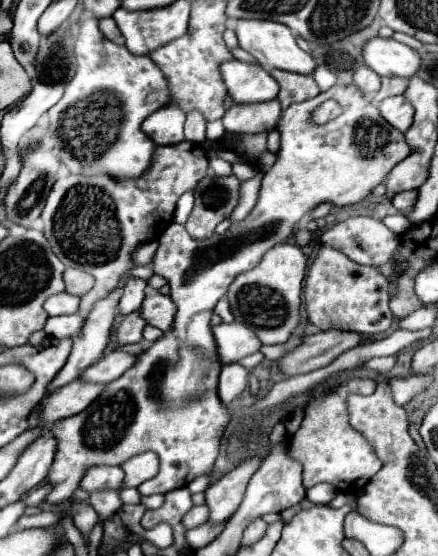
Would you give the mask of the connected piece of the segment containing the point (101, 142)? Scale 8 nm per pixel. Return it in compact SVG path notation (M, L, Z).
M87 17L79 25L79 37L75 43L75 61L77 71L71 83L65 89L63 99L49 109L51 125L49 135L59 149L61 163L69 167L71 173L97 175L105 173L115 179L131 179L139 177L151 163L151 155L155 143L141 131L141 123L169 99L167 81L157 65L149 57L131 55L125 47L115 47L111 41L103 37L99 31L99 21L95 17Z

